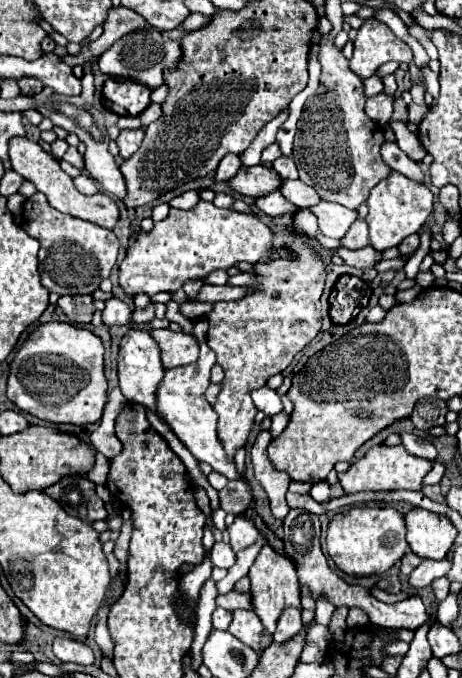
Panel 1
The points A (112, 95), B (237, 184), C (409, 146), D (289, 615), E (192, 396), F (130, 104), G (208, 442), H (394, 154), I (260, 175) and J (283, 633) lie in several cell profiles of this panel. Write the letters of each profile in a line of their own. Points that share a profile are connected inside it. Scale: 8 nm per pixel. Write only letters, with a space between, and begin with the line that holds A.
A F
B I
C
D J
E G
H

